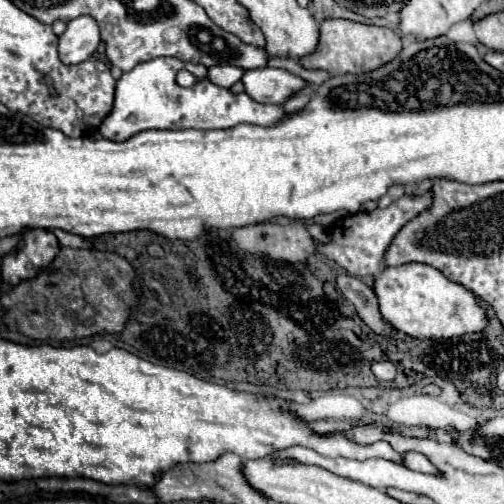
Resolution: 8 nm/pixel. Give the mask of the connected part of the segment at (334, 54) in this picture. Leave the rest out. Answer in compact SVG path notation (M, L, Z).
M326 19L322 21L318 49L312 55L302 57L300 65L304 69L328 71L334 77L346 75L346 73L362 75L390 63L392 59L400 55L400 51L402 51L402 41L388 27L374 27L374 25L364 25L364 23L348 21L348 19Z

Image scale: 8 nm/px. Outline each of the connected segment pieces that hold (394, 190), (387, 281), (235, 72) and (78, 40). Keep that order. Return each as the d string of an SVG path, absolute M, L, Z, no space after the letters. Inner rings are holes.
M392 185L392 187L386 191L386 195L384 195L384 197L380 197L378 207L386 207L386 205L390 205L392 201L400 199L404 193L406 193L406 187L404 187L404 185Z
M410 263L400 267L386 267L374 281L374 291L380 301L382 317L418 339L450 339L464 333L482 333L488 327L488 315L480 307L476 295L460 283L446 279L432 265Z
M216 65L216 67L208 69L208 79L214 85L226 87L226 89L232 87L236 81L240 81L242 75L244 75L244 69L236 67L236 65Z
M90 15L76 17L68 23L66 31L60 35L58 43L60 59L66 65L82 63L92 57L98 43L100 43L100 27L94 21L94 17Z

